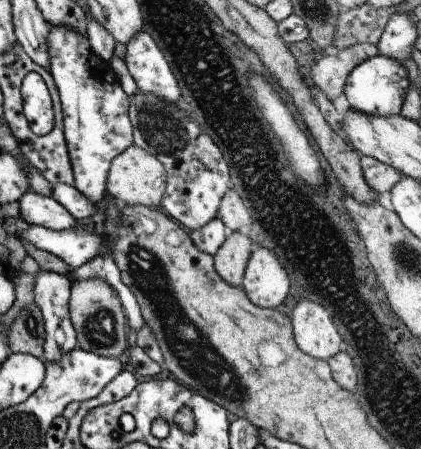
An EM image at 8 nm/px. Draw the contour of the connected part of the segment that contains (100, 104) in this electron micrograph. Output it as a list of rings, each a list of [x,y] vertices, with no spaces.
[[[50,24],[50,33],[48,33],[48,59],[50,59],[50,70],[49,73],[54,79],[56,89],[58,89],[58,95],[61,103],[62,115],[63,115],[63,131],[66,139],[68,154],[70,157],[70,162],[73,168],[74,173],[74,186],[78,191],[83,195],[86,195],[92,203],[98,203],[104,199],[104,196],[107,195],[106,191],[106,181],[108,178],[108,171],[110,170],[112,161],[123,153],[128,147],[131,147],[134,144],[132,125],[130,123],[128,115],[128,105],[130,105],[129,96],[124,93],[120,83],[118,83],[116,75],[111,67],[111,65],[100,59],[98,55],[94,54],[92,47],[90,47],[90,41],[88,41],[87,35],[80,35],[78,31],[72,31],[70,27],[66,25],[51,25]]]

